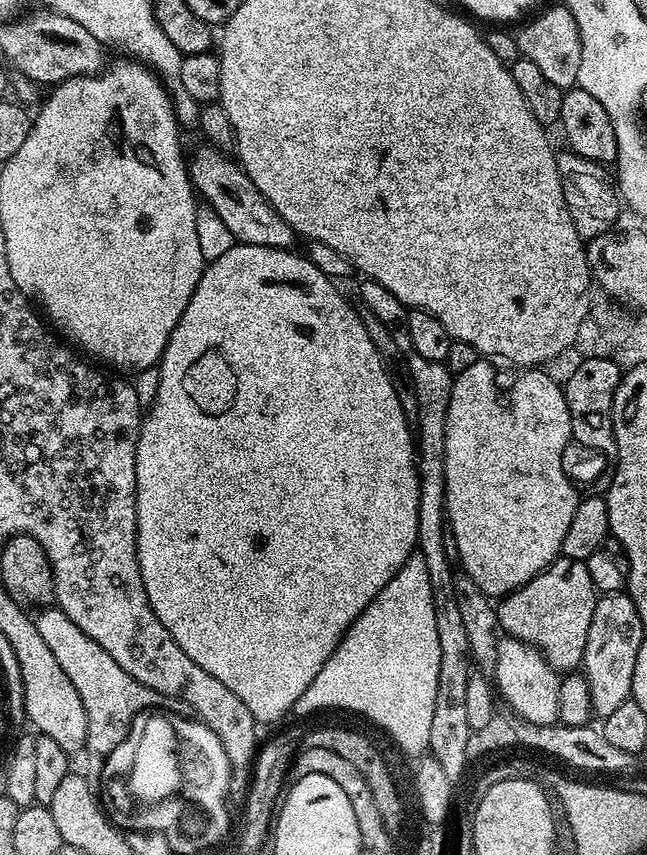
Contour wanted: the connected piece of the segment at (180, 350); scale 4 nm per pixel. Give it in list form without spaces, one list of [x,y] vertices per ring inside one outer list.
[[[243,243],[233,244],[222,258],[211,261],[205,267],[202,278],[190,294],[190,302],[186,302],[186,310],[182,310],[182,318],[178,318],[178,326],[170,334],[170,338],[164,347],[164,355],[158,365],[160,377],[158,378],[158,394],[152,399],[150,407],[143,413],[140,425],[140,437],[136,439],[136,553],[138,554],[138,566],[142,574],[142,586],[146,590],[146,598],[162,626],[178,642],[178,646],[186,656],[192,659],[202,670],[208,674],[214,674],[222,686],[234,690],[242,702],[246,702],[247,709],[253,714],[261,725],[272,724],[280,720],[289,711],[295,709],[302,694],[314,682],[314,678],[322,670],[324,663],[332,657],[334,650],[340,644],[341,638],[348,633],[348,628],[363,614],[366,606],[402,570],[402,566],[417,551],[419,538],[419,474],[417,472],[418,452],[414,447],[414,432],[410,427],[410,420],[404,417],[404,404],[392,385],[392,372],[387,364],[384,364],[370,340],[362,319],[356,313],[355,307],[350,303],[349,297],[343,296],[336,289],[333,277],[322,274],[314,262],[308,260],[307,255],[300,256],[296,250],[274,249],[266,246],[248,245]]]

